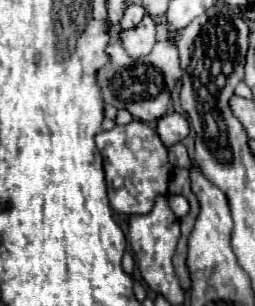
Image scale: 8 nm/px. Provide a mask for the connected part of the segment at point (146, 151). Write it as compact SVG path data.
M135 119L127 125L115 125L111 131L101 131L95 137L95 143L103 155L107 193L113 211L123 215L149 213L155 197L167 195L173 165L169 163L167 147L161 143L153 127Z

